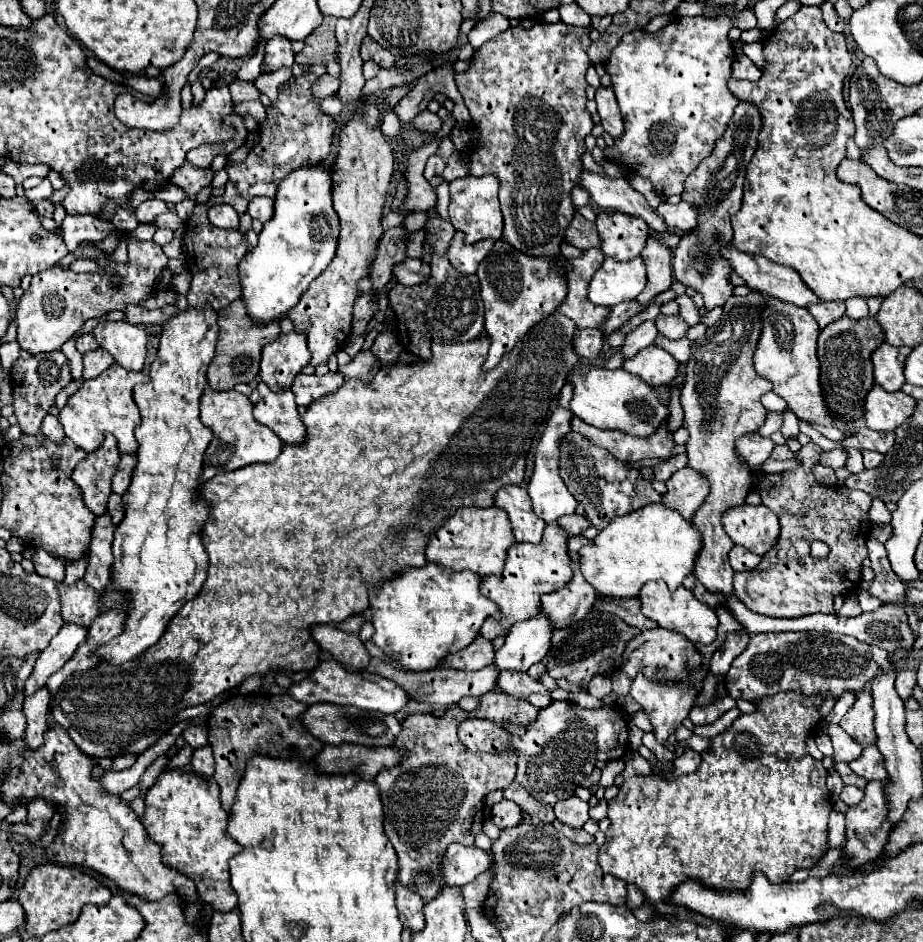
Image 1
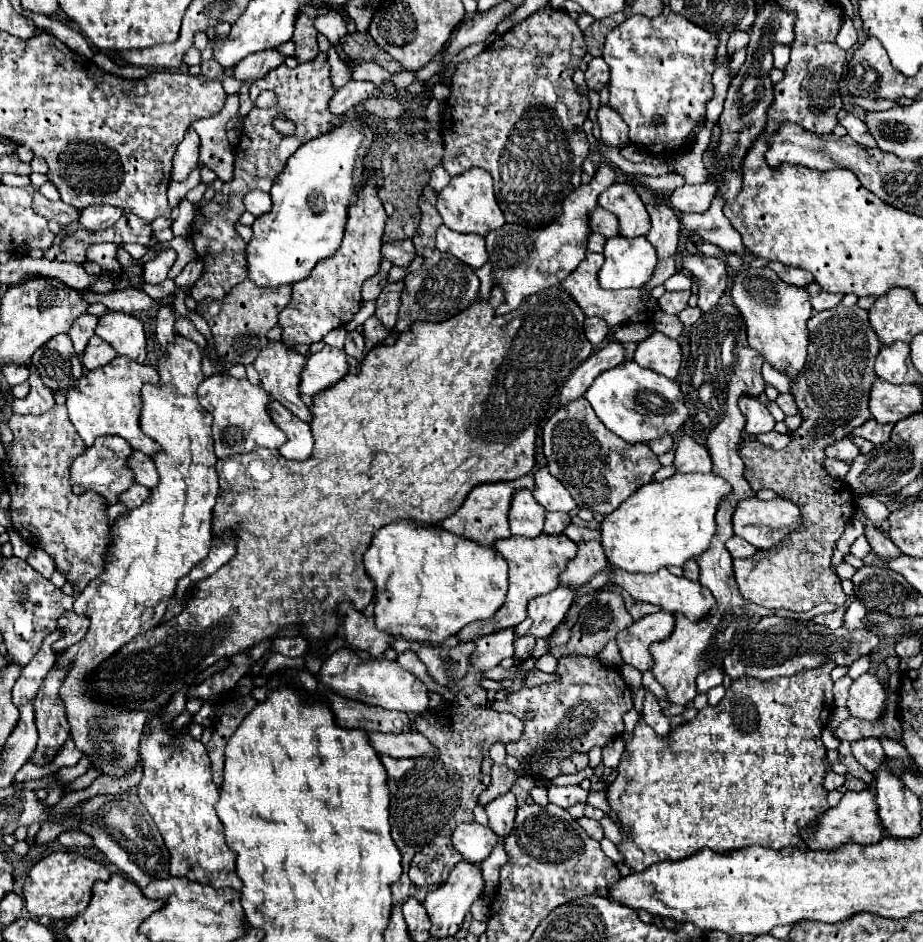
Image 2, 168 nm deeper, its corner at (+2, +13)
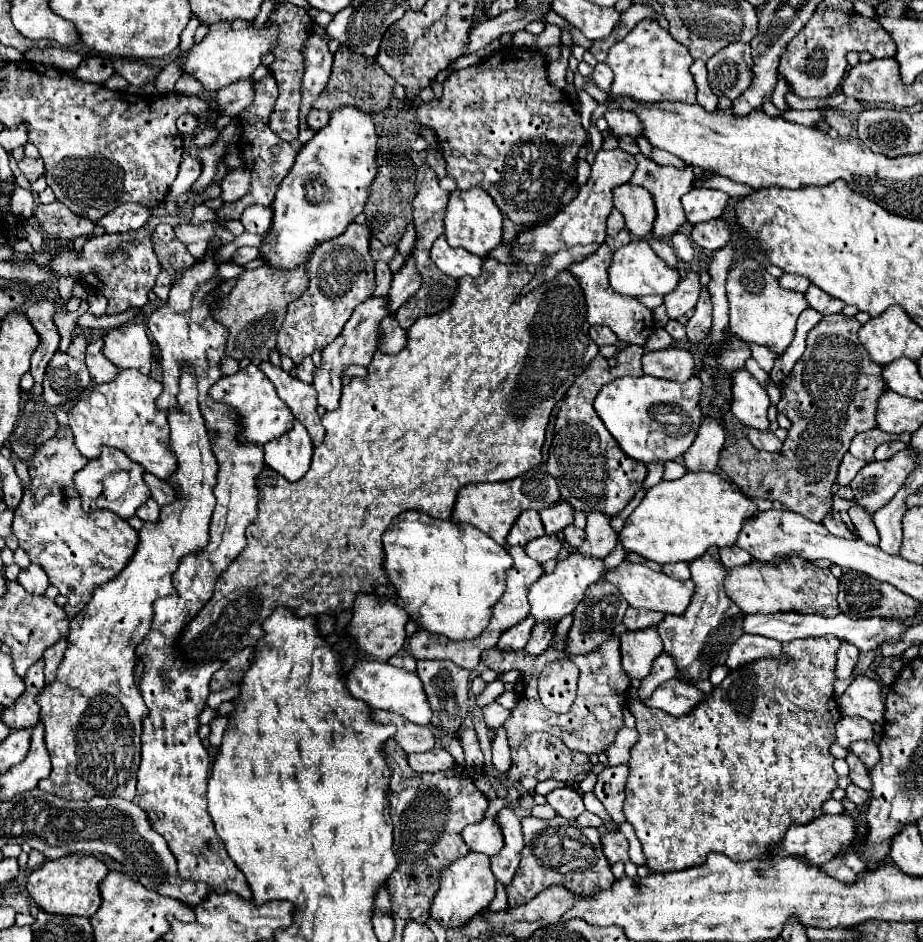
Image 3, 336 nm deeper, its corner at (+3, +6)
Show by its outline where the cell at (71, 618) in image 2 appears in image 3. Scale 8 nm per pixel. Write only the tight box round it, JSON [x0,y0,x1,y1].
[44,639,68,685]

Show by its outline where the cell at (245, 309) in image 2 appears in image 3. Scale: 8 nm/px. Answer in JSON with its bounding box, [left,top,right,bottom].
[212,265,308,361]

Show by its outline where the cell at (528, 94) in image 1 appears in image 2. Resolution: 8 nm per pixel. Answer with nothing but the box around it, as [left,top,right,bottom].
[441,6,589,230]

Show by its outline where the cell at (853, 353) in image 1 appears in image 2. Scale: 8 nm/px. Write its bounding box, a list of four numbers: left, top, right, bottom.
[733,304,881,612]

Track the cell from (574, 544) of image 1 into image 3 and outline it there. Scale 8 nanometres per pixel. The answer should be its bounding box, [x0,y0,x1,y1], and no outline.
[564,525,584,549]

